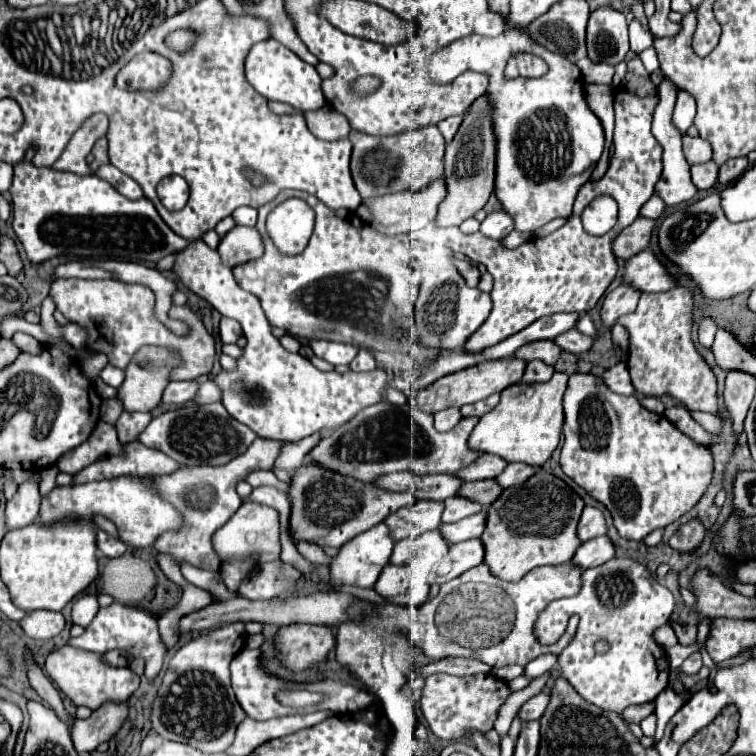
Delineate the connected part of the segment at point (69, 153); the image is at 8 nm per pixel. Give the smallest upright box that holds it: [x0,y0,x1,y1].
[52,113,109,175]

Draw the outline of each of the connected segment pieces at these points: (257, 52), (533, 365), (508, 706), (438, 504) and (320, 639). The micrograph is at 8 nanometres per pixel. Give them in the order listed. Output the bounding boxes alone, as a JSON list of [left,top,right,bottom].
[[245,39,325,111],[521,361,555,383],[495,675,547,735],[385,499,443,541],[275,623,335,669]]

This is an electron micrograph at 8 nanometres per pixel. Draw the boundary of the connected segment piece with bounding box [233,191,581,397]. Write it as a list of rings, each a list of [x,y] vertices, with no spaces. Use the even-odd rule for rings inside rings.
[[[285,191],[279,193],[271,203],[259,207],[257,229],[261,231],[265,241],[265,255],[245,265],[239,265],[237,269],[233,269],[233,275],[241,289],[259,297],[263,311],[273,327],[281,327],[287,333],[303,339],[321,337],[323,331],[331,339],[337,339],[341,343],[351,343],[361,349],[369,349],[377,357],[379,367],[397,369],[397,373],[401,373],[401,377],[393,381],[393,387],[403,391],[407,397],[411,395],[413,379],[415,391],[421,391],[449,373],[455,373],[459,369],[471,367],[487,359],[509,357],[529,341],[553,339],[569,329],[575,329],[581,317],[579,313],[555,313],[549,317],[541,317],[541,321],[535,321],[521,333],[507,337],[505,341],[501,341],[501,345],[485,349],[485,353],[477,353],[477,357],[469,357],[469,353],[461,351],[421,349],[417,345],[417,331],[413,329],[414,304],[421,283],[427,277],[437,275],[443,267],[451,265],[451,257],[455,255],[453,249],[449,249],[443,243],[443,239],[441,241],[433,239],[433,227],[439,225],[434,221],[421,229],[387,237],[373,231],[373,227],[361,221],[357,215],[339,217],[313,195],[301,191]],[[291,197],[307,201],[313,207],[317,219],[315,231],[305,251],[295,257],[285,257],[267,235],[265,219],[269,215],[269,209],[277,207],[279,203]],[[445,259],[448,259],[447,264]],[[357,271],[363,271],[365,275],[351,275]],[[375,277],[385,281],[387,285],[385,293],[375,293]],[[433,355],[439,355],[439,359],[427,361]]]

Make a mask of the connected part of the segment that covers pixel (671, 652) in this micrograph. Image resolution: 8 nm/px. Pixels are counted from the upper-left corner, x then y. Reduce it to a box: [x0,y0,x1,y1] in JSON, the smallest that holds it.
[667,641,701,669]

